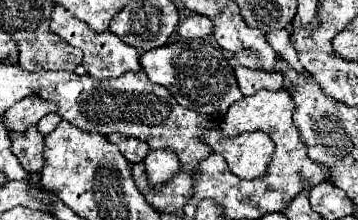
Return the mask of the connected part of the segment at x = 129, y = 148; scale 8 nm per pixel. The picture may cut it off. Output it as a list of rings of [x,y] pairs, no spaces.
[[[109,133],[107,139],[119,147],[121,155],[129,163],[139,163],[149,153],[149,147],[143,141],[139,141],[139,139],[133,139],[133,137],[127,137],[127,135],[121,135],[121,133]]]

